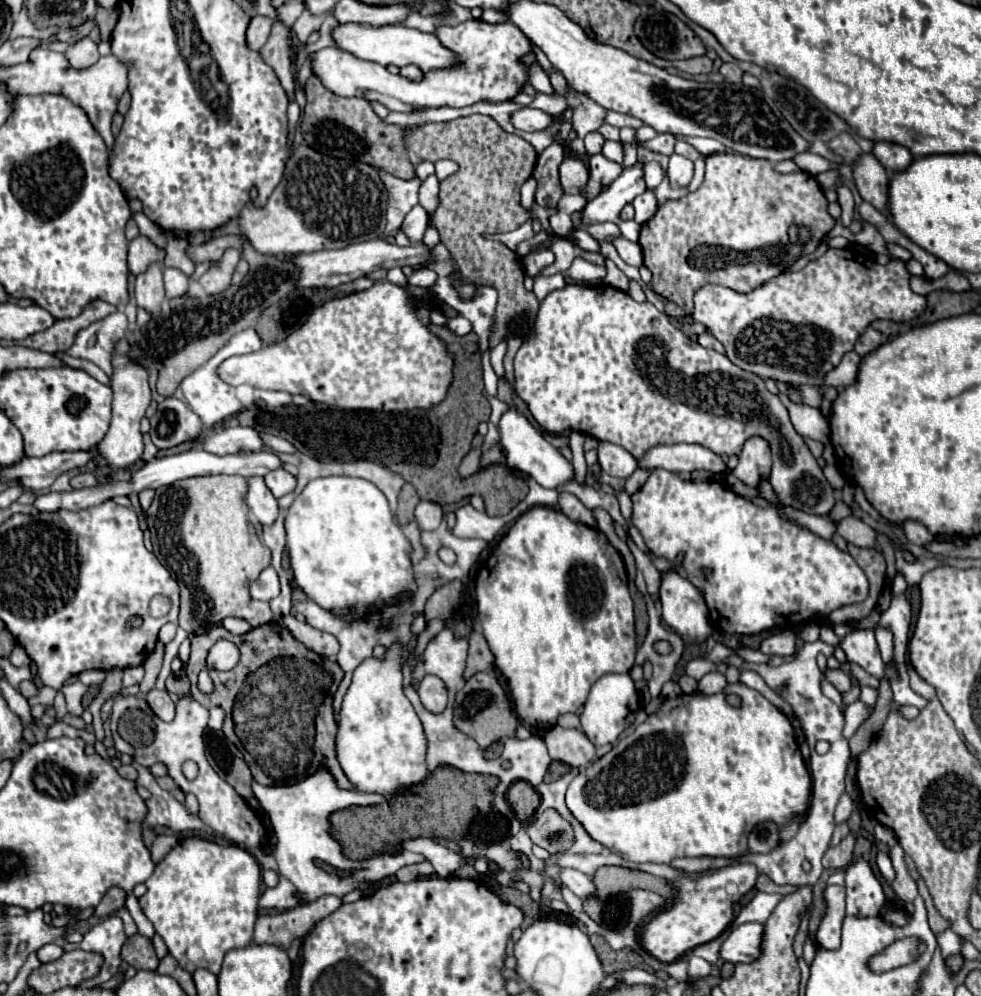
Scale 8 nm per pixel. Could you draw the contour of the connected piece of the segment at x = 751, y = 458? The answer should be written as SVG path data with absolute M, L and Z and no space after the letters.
M761 438L747 440L739 456L739 464L733 470L733 476L737 476L743 484L751 488L759 488L759 484L769 478L769 472L771 472L771 450L767 448L767 442Z

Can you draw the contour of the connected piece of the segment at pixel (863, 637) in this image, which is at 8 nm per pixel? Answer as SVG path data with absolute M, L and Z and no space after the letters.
M853 630L853 632L849 632L843 638L841 648L851 662L859 664L871 676L875 676L879 680L881 678L887 678L887 680L895 678L895 668L885 664L881 654L879 654L873 630Z

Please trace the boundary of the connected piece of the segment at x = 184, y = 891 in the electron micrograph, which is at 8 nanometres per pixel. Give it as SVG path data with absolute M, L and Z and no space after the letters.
M183 838L157 864L145 886L147 892L139 898L141 910L183 970L205 968L217 974L225 952L253 942L261 866L245 848L237 844L221 846L203 838Z

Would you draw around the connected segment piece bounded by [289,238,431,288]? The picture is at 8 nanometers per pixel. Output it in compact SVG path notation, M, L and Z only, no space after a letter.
M367 240L367 242L359 242L359 244L349 244L347 248L341 250L323 250L323 252L313 252L313 254L297 254L297 256L289 256L291 260L295 260L295 264L299 264L301 268L301 278L299 278L299 286L303 288L311 288L311 286L323 286L323 288L335 288L343 282L351 282L359 276L365 276L369 272L375 272L379 268L395 268L395 266L425 266L431 262L431 250L423 244L411 244L411 246L397 246L397 244L389 244L387 240Z

